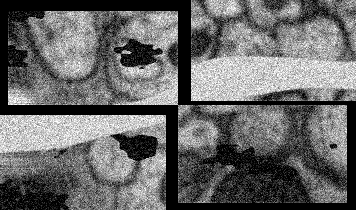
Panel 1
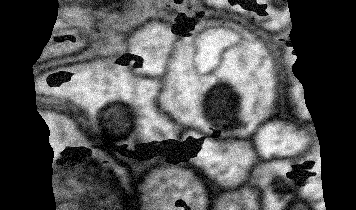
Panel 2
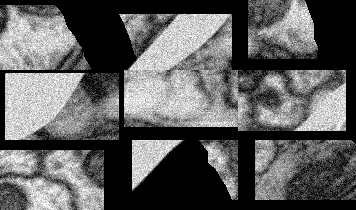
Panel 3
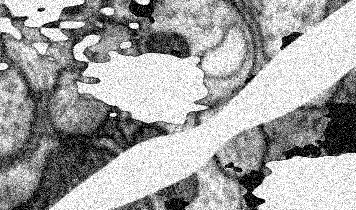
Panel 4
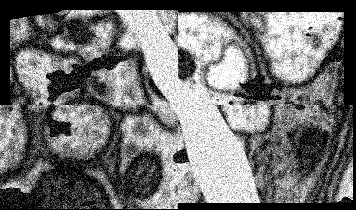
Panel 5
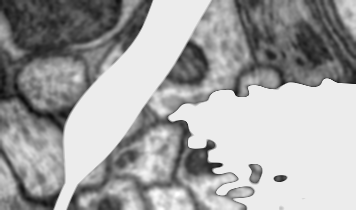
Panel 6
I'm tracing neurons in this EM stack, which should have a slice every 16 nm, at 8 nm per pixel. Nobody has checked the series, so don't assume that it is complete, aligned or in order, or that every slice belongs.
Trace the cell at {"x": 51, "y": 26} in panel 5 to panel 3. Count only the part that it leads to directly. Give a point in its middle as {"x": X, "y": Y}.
{"x": 244, "y": 79}

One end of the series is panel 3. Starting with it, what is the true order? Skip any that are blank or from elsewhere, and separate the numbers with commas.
3, 2, 1, 4, 5, 6

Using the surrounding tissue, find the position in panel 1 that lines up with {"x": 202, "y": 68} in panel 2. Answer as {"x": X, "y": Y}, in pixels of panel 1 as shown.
{"x": 156, "y": 71}

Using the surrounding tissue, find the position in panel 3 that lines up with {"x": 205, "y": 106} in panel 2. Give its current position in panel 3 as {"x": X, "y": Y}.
{"x": 24, "y": 196}

